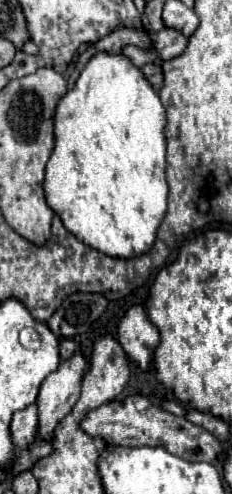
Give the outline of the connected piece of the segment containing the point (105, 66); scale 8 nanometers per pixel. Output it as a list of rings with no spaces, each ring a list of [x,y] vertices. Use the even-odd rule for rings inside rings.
[[[95,53],[81,71],[75,87],[59,101],[55,109],[55,149],[45,171],[45,197],[49,207],[61,217],[63,225],[79,241],[111,257],[143,255],[155,241],[159,223],[167,209],[165,181],[165,107],[141,73],[123,53]]]

